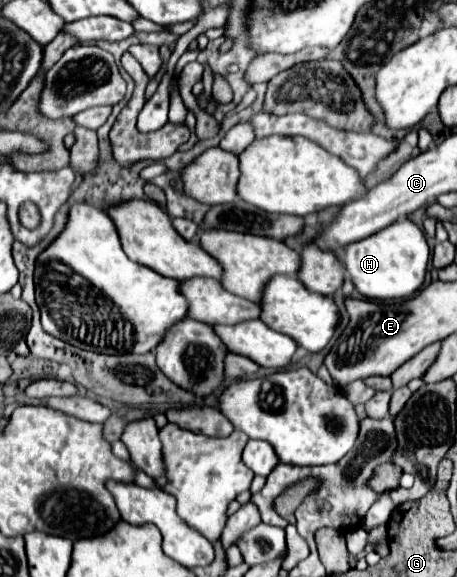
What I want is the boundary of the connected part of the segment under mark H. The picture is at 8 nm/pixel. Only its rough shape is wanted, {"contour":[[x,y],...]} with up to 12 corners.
{"contour":[[409,219],[345,245],[365,299],[413,295],[429,245]]}

